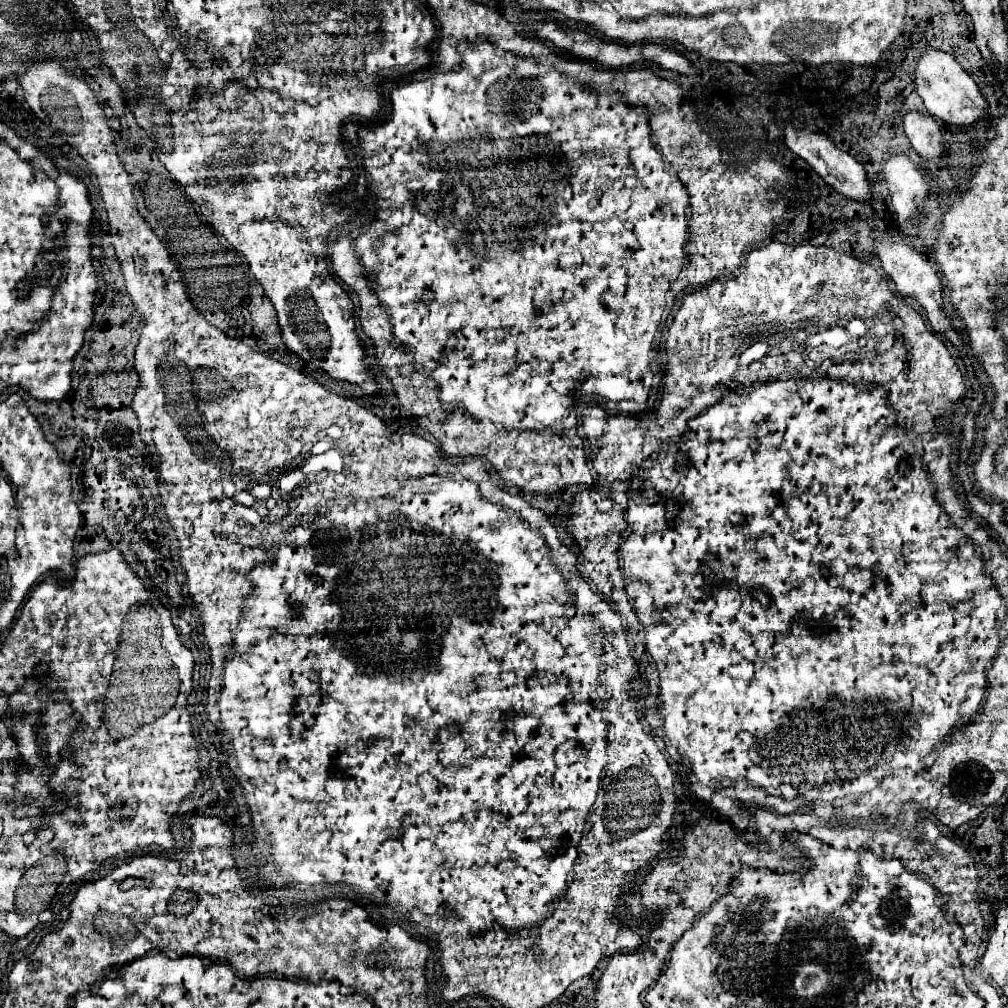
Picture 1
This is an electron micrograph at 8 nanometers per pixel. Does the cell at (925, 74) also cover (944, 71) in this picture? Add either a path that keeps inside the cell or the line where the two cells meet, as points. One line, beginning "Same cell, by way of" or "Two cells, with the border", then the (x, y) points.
Same cell, by way of (934, 72)

